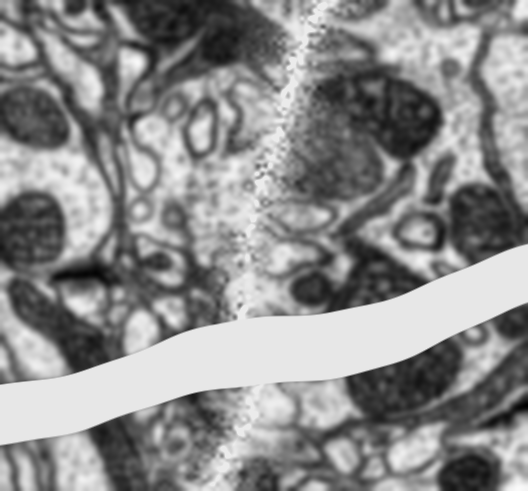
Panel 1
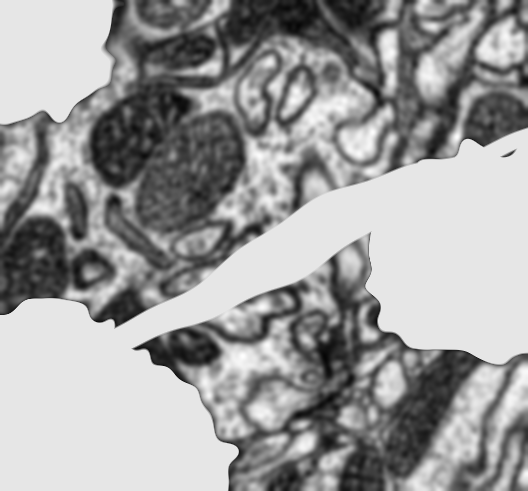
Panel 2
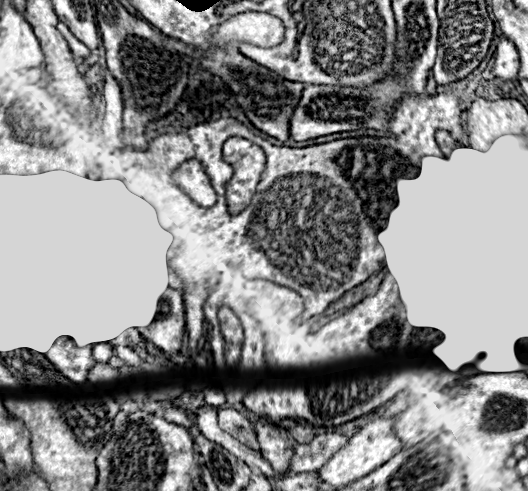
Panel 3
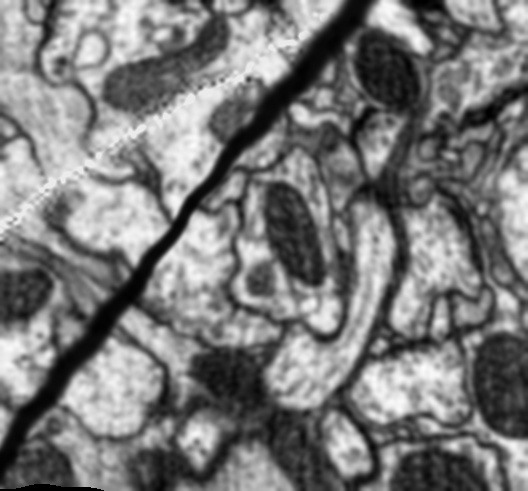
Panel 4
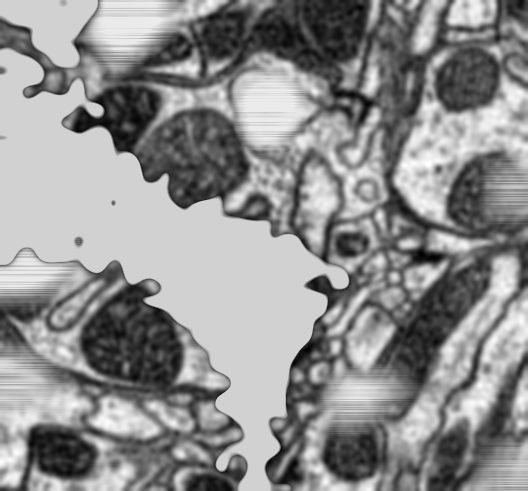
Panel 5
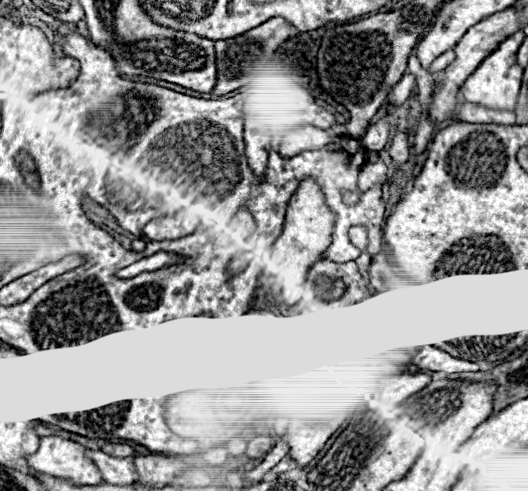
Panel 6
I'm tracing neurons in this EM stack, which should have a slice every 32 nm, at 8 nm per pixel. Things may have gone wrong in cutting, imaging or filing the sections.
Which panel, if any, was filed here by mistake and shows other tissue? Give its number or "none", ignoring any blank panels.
4

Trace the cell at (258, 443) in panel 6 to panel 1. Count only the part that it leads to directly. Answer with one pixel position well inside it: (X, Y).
(176, 447)

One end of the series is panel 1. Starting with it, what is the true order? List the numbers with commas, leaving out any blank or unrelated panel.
1, 2, 3, 5, 6

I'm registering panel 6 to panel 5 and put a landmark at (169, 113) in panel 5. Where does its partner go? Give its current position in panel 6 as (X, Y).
(175, 120)

